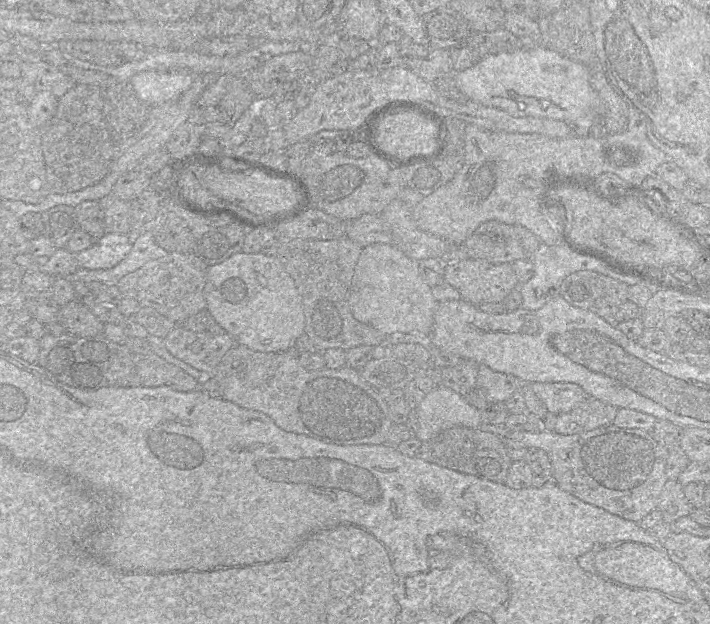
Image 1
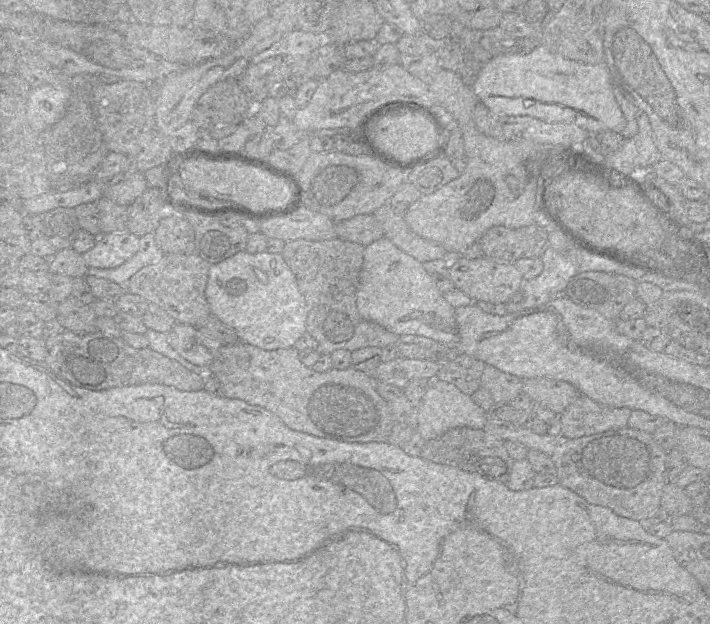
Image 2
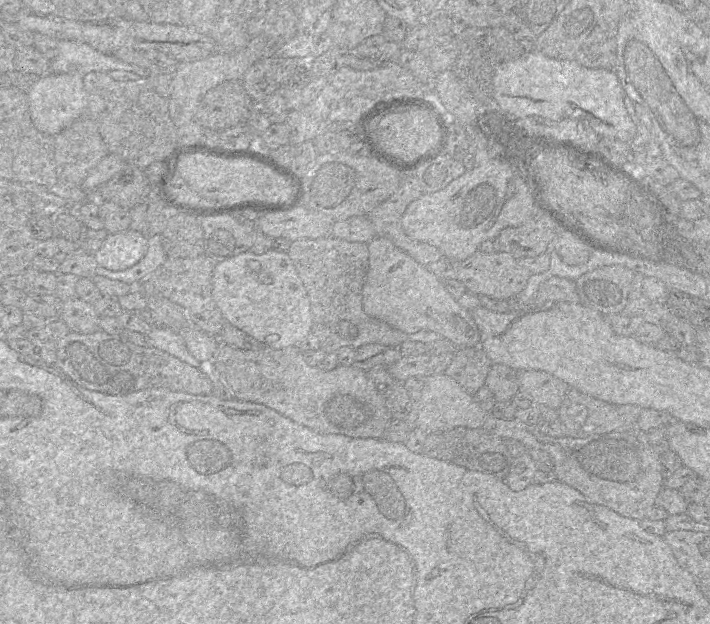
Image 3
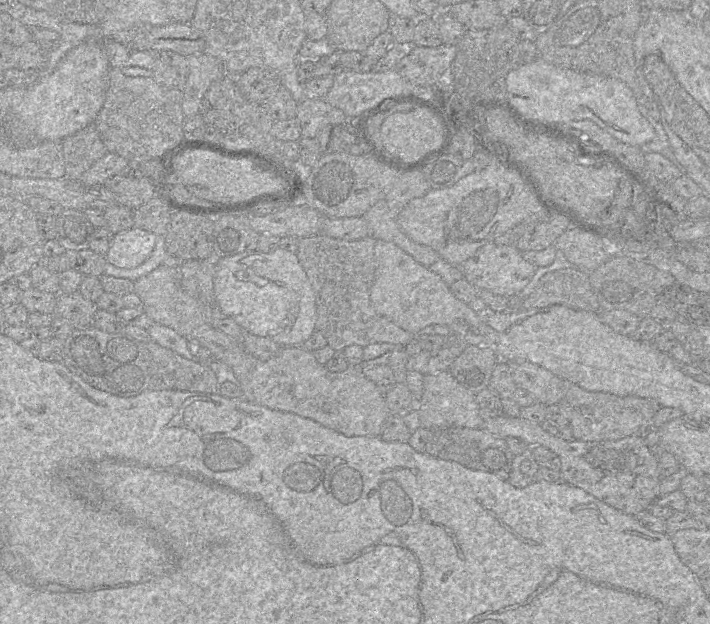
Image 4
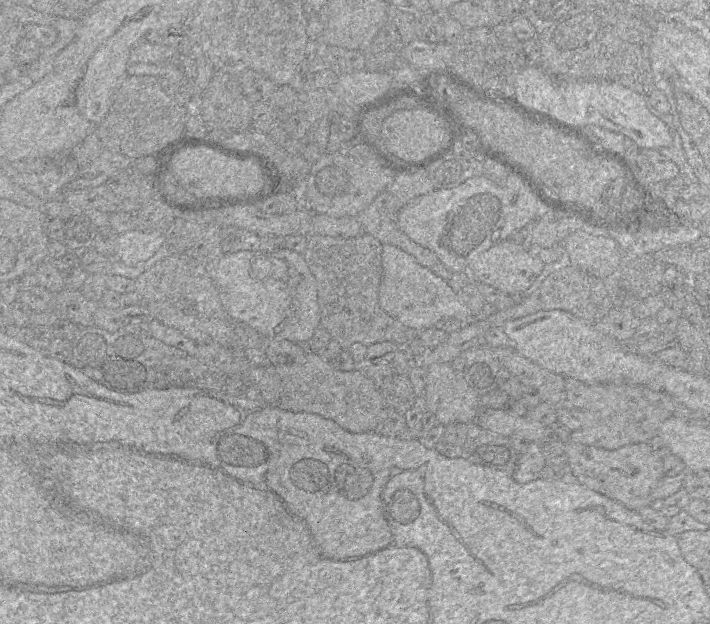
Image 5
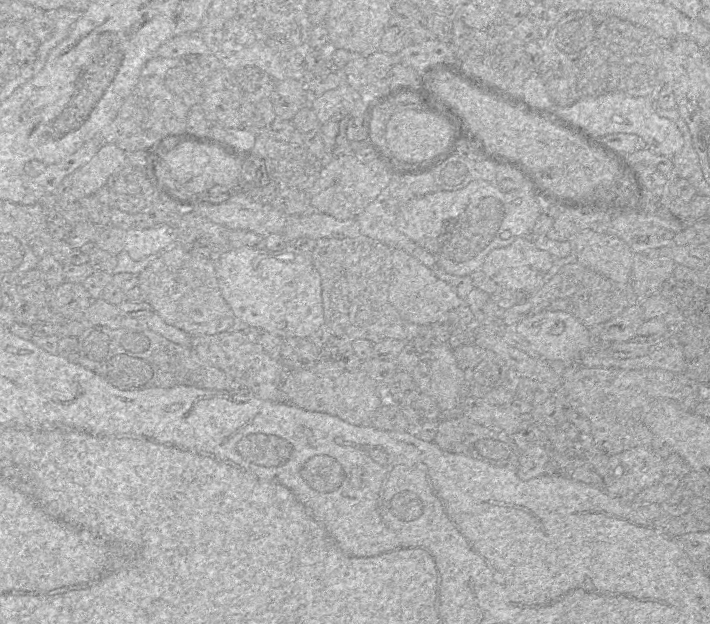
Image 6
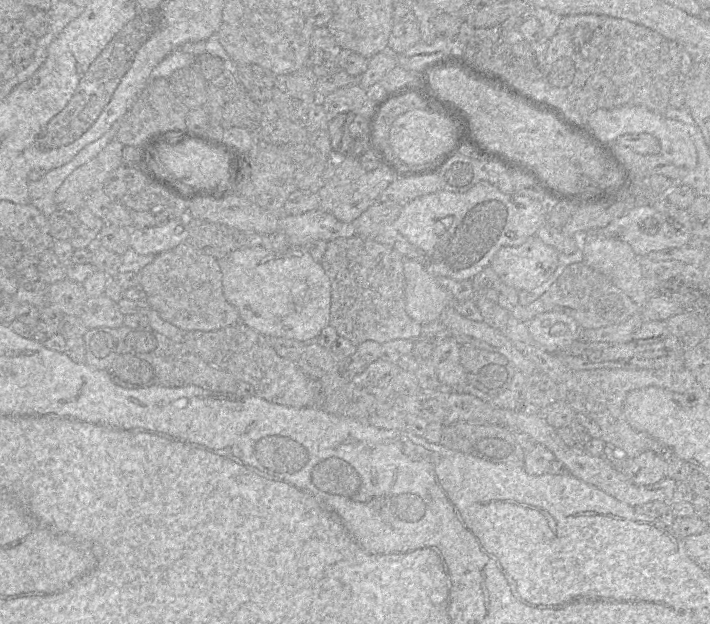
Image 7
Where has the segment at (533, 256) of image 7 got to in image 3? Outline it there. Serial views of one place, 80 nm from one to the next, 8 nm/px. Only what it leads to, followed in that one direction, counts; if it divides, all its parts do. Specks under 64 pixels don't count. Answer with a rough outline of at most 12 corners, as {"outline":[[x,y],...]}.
{"outline":[[477,251],[457,264],[467,292],[507,300],[532,273],[507,253]]}

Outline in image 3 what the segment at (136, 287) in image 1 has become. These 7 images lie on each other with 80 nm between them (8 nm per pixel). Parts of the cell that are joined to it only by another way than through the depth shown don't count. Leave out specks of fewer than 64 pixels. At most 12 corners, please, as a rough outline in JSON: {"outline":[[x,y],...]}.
{"outline":[[167,258],[145,279],[218,338],[226,324],[212,296],[216,263]]}

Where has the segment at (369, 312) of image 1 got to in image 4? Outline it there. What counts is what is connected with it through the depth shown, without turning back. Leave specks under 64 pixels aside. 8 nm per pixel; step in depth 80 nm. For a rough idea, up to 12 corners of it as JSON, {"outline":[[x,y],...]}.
{"outline":[[376,240],[370,300],[416,334],[444,325],[467,345],[498,333],[440,276]]}

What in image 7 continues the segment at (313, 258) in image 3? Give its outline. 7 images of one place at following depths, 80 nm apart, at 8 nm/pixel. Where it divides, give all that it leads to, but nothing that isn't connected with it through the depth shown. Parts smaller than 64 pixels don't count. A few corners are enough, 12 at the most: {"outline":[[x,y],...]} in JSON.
{"outline":[[354,235],[327,243],[329,324],[355,346],[420,338],[404,257]]}

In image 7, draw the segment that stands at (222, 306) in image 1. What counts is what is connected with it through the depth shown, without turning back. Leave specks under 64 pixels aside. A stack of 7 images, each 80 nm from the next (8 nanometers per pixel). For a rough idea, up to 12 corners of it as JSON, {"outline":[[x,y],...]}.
{"outline":[[304,246],[218,260],[225,299],[264,336],[315,342],[331,284]]}

